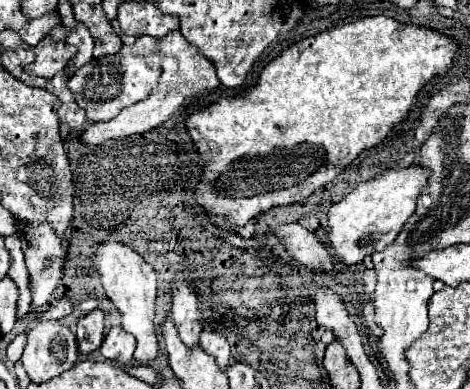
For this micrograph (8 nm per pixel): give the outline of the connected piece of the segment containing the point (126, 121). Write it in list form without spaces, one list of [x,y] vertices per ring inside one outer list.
[[[179,30],[167,34],[165,38],[159,40],[159,50],[163,54],[163,74],[159,78],[159,88],[157,92],[153,92],[147,100],[137,102],[125,110],[121,110],[113,120],[109,122],[97,122],[91,124],[83,134],[81,134],[81,142],[85,144],[103,144],[105,140],[111,138],[123,138],[129,134],[137,134],[137,132],[147,132],[163,122],[167,122],[189,98],[195,98],[197,94],[203,94],[207,90],[215,90],[219,88],[219,78],[215,74],[215,66],[209,58],[205,58],[203,54],[199,54],[197,48],[193,48]]]

